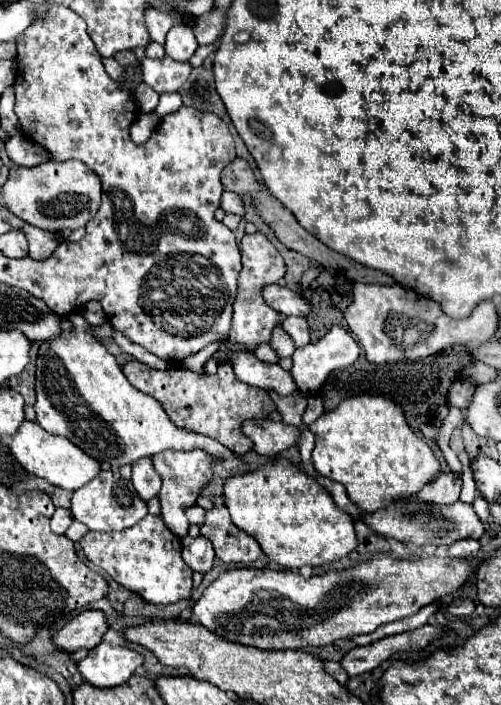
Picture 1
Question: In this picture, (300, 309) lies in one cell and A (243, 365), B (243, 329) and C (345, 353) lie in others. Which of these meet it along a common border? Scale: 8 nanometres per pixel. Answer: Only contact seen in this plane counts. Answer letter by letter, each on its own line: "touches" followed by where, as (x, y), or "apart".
A: apart
B: touches (265, 300)
C: apart

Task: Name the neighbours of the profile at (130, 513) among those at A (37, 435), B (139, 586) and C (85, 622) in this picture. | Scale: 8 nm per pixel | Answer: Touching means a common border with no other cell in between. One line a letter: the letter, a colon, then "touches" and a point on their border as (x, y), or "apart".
A: touches (87, 482)
B: touches (118, 530)
C: apart

